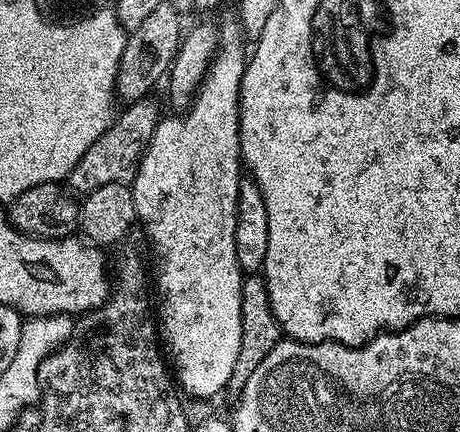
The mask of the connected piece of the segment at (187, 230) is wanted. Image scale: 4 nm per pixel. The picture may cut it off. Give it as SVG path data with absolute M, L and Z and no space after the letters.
M238 22L220 26L218 32L219 50L195 98L185 113L160 118L151 144L143 151L143 160L129 183L136 220L141 227L143 223L155 254L153 287L157 292L161 339L178 386L195 399L211 399L222 387L226 388L233 377L233 365L237 365L237 353L241 353L241 285L245 273L239 268L235 242L239 184L245 168L239 136L239 90L249 55L243 52L245 32Z

